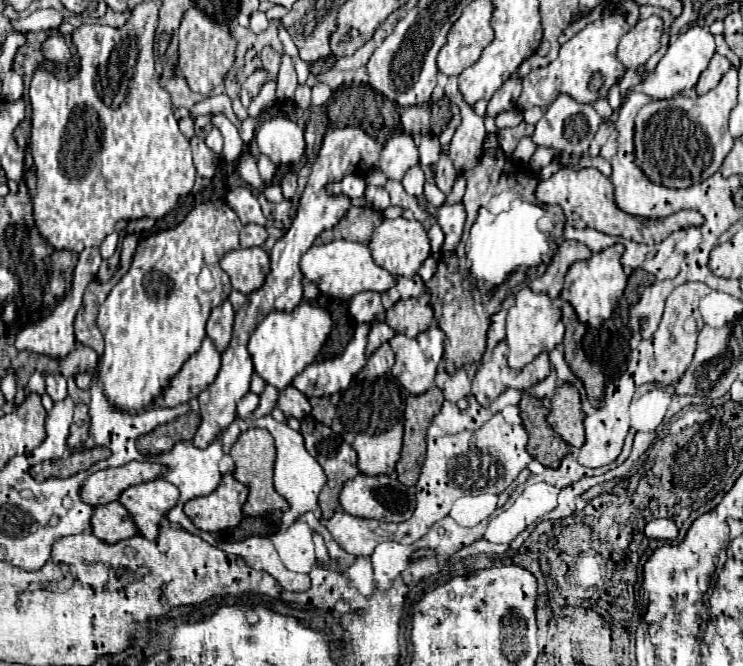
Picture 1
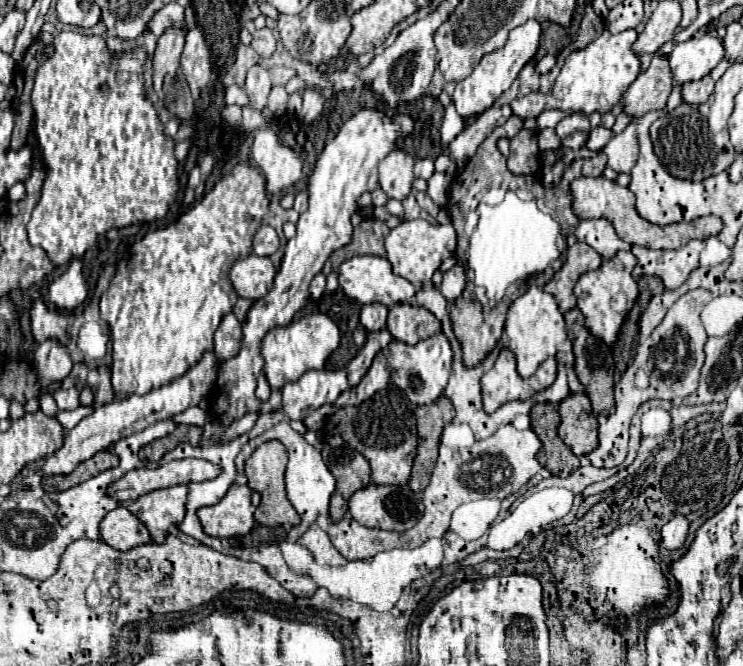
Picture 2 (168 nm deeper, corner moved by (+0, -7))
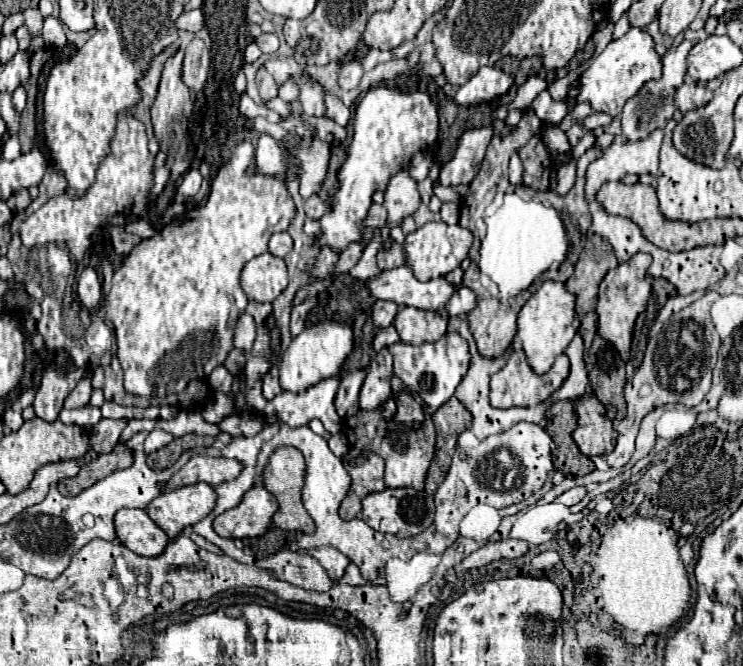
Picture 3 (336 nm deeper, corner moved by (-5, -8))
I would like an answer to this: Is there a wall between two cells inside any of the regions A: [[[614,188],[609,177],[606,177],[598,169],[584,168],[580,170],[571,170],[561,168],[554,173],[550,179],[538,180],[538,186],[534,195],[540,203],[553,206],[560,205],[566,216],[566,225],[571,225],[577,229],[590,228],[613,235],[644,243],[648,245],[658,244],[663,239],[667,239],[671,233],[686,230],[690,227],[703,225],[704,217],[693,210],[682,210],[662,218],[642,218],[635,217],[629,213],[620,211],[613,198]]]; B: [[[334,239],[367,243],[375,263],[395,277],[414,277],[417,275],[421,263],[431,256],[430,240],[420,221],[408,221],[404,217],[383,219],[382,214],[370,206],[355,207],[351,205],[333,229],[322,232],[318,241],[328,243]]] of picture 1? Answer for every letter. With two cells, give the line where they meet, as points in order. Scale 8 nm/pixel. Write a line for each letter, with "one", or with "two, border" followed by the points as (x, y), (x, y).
A: one
B: two, border (383, 219), (373, 229), (369, 240), (366, 242)

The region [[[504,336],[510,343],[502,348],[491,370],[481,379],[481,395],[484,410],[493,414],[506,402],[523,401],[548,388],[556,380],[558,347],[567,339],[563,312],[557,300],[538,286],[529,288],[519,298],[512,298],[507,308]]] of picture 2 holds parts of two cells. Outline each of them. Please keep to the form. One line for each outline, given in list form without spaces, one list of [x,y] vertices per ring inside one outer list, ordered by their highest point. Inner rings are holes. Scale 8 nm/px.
[[[529,286],[519,298],[512,298],[507,309],[504,336],[510,338],[510,343],[507,341],[506,347],[514,353],[518,374],[527,379],[549,356],[556,354],[558,347],[567,339],[564,315],[556,298],[538,286]]]
[[[508,347],[502,348],[496,363],[491,370],[484,372],[481,379],[481,395],[483,400],[484,410],[488,414],[493,414],[501,408],[506,402],[515,400],[523,401],[533,397],[538,392],[542,392],[548,388],[556,380],[557,372],[557,357],[553,354],[546,359],[544,363],[539,366],[536,373],[532,374],[530,378],[521,378],[517,372],[517,362],[514,353]]]

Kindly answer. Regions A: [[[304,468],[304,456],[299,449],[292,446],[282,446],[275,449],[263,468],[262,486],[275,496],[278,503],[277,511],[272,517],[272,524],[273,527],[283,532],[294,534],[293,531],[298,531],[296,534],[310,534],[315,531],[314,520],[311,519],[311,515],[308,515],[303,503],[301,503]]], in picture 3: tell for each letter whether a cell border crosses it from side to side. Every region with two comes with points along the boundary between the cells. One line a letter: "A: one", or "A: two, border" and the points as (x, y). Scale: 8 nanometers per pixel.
A: one

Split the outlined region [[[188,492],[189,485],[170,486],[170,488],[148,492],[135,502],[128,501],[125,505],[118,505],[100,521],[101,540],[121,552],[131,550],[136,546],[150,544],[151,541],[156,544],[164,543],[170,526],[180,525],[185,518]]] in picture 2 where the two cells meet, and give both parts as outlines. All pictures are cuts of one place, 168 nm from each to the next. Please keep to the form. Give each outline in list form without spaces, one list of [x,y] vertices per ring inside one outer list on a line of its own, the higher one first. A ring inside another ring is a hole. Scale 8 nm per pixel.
[[[189,485],[170,486],[140,496],[135,502],[125,503],[128,511],[146,525],[152,541],[166,541],[170,526],[180,525],[187,511]]]
[[[118,505],[117,508],[108,512],[99,525],[101,540],[121,552],[150,544],[152,537],[146,525],[138,516],[128,511],[125,505]]]

